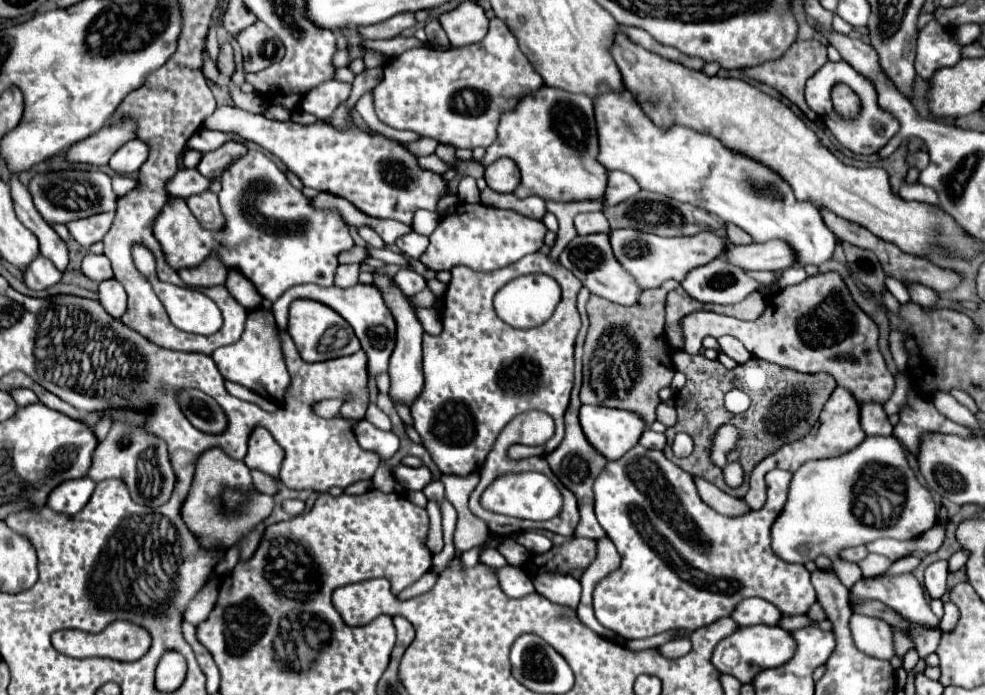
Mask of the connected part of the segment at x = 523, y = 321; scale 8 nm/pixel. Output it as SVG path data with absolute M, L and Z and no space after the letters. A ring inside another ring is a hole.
M534 274L520 276L509 282L507 286L503 286L497 292L495 302L497 302L499 316L507 324L515 328L533 328L533 326L543 324L553 314L559 298L561 298L561 288L553 278L544 274ZM528 277L533 277L533 279L528 279Z

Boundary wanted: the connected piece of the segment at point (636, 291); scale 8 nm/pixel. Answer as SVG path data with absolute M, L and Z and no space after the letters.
M601 232L601 234L587 234L587 236L577 236L573 238L565 250L559 256L561 266L565 266L569 272L573 272L583 286L587 286L591 290L591 294L597 294L601 298L607 298L615 304L623 304L623 306L633 306L637 304L643 288L637 286L635 278L623 270L623 266L617 262L617 258L613 256L611 244L609 244L609 234Z

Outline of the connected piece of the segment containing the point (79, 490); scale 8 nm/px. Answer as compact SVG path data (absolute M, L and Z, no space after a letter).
M87 476L61 482L49 495L47 504L57 512L77 514L91 498L95 482Z

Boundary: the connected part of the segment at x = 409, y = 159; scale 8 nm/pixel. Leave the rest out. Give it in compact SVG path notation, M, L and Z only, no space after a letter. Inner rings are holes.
M217 106L217 110L205 118L203 128L233 132L243 140L259 144L263 150L277 156L287 170L295 172L305 186L349 198L349 202L373 218L389 218L411 224L415 210L435 210L437 200L447 194L447 182L439 174L421 170L417 166L417 158L397 140L389 140L381 134L365 134L355 128L351 120L349 124L349 130L339 132L323 120L313 126L303 126L291 120L269 120L263 114L251 114L239 110L237 106Z

